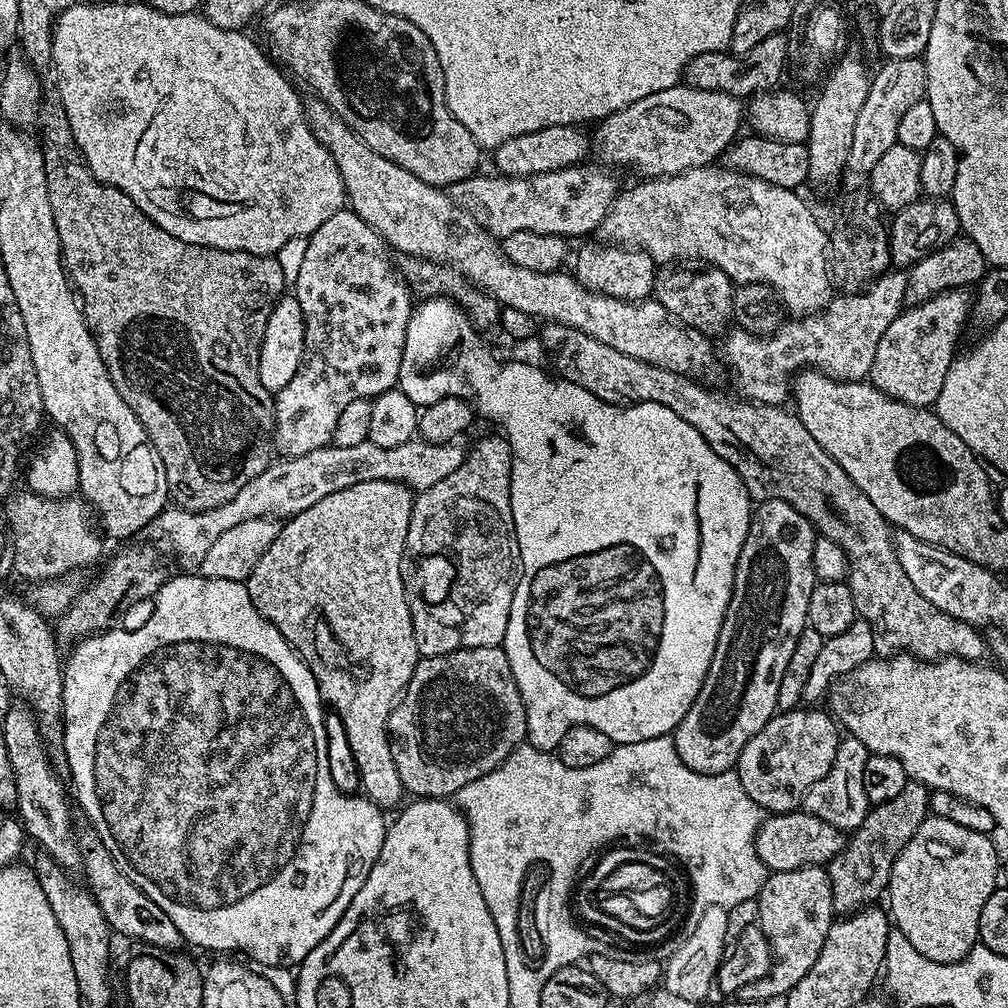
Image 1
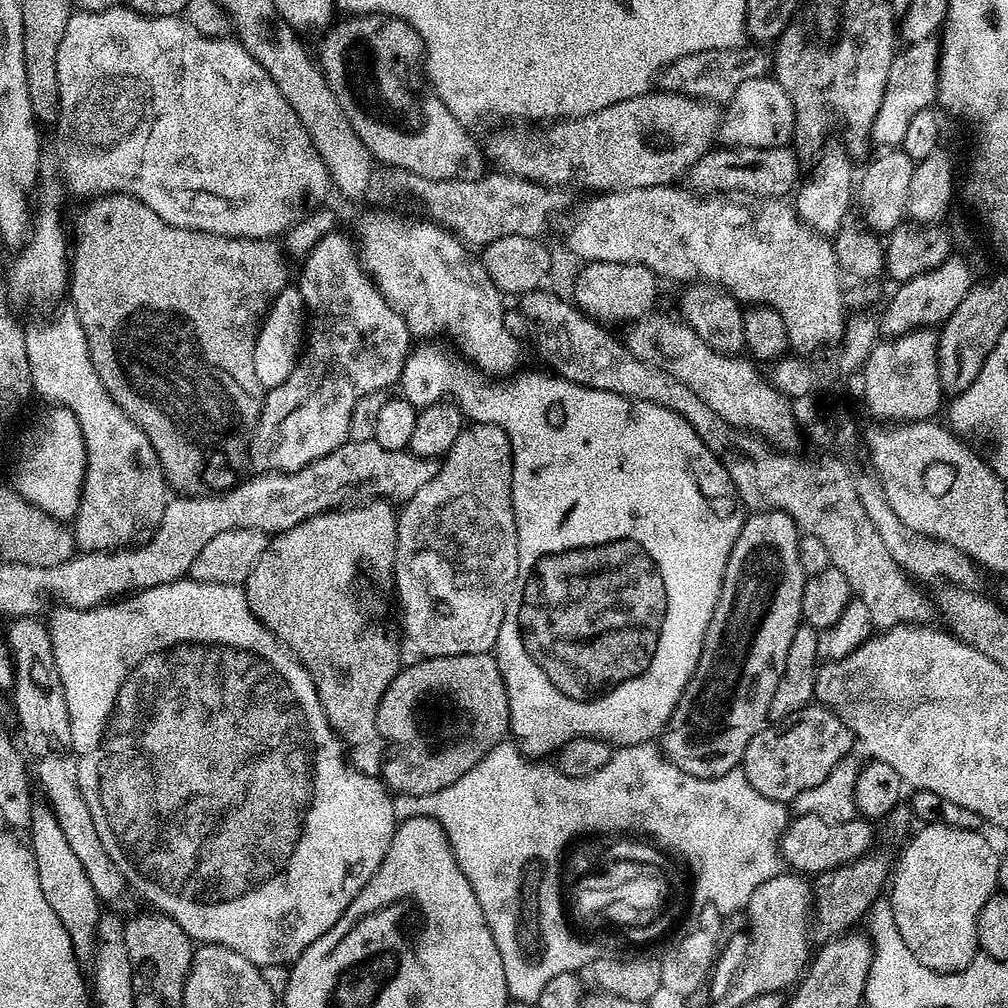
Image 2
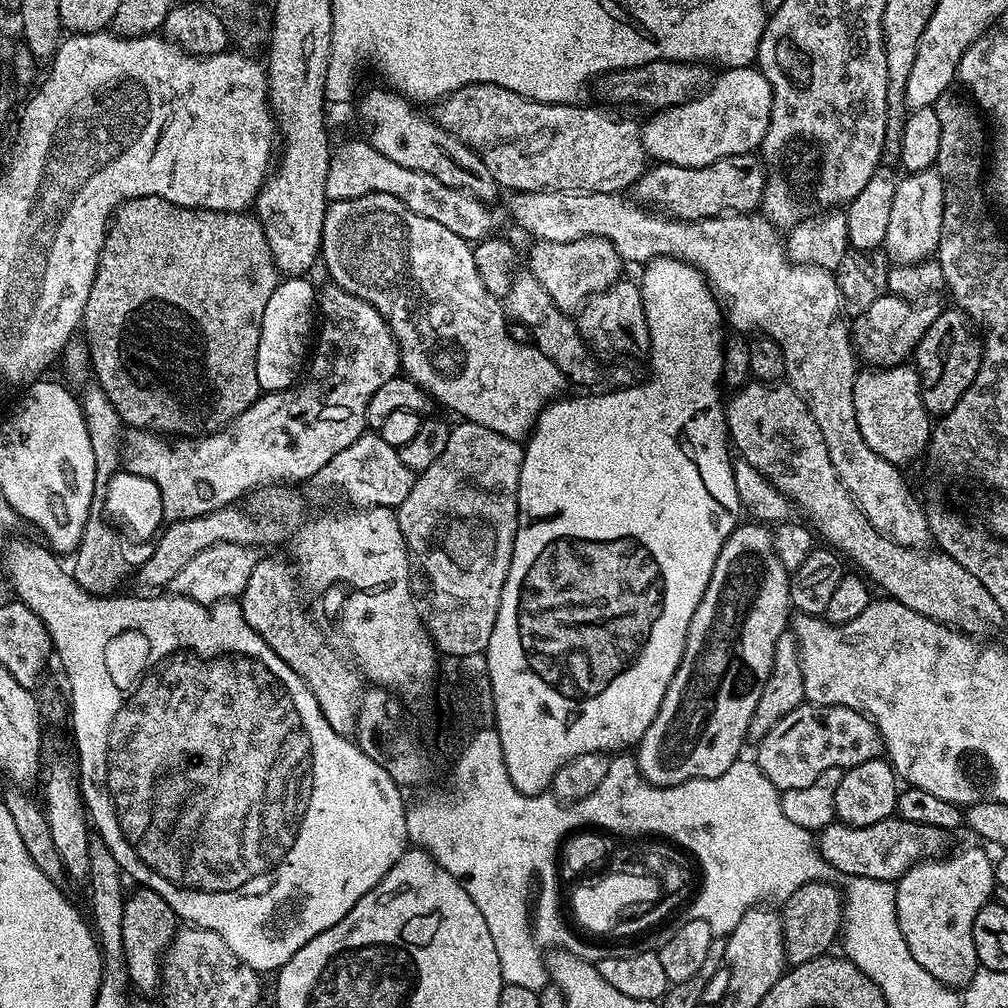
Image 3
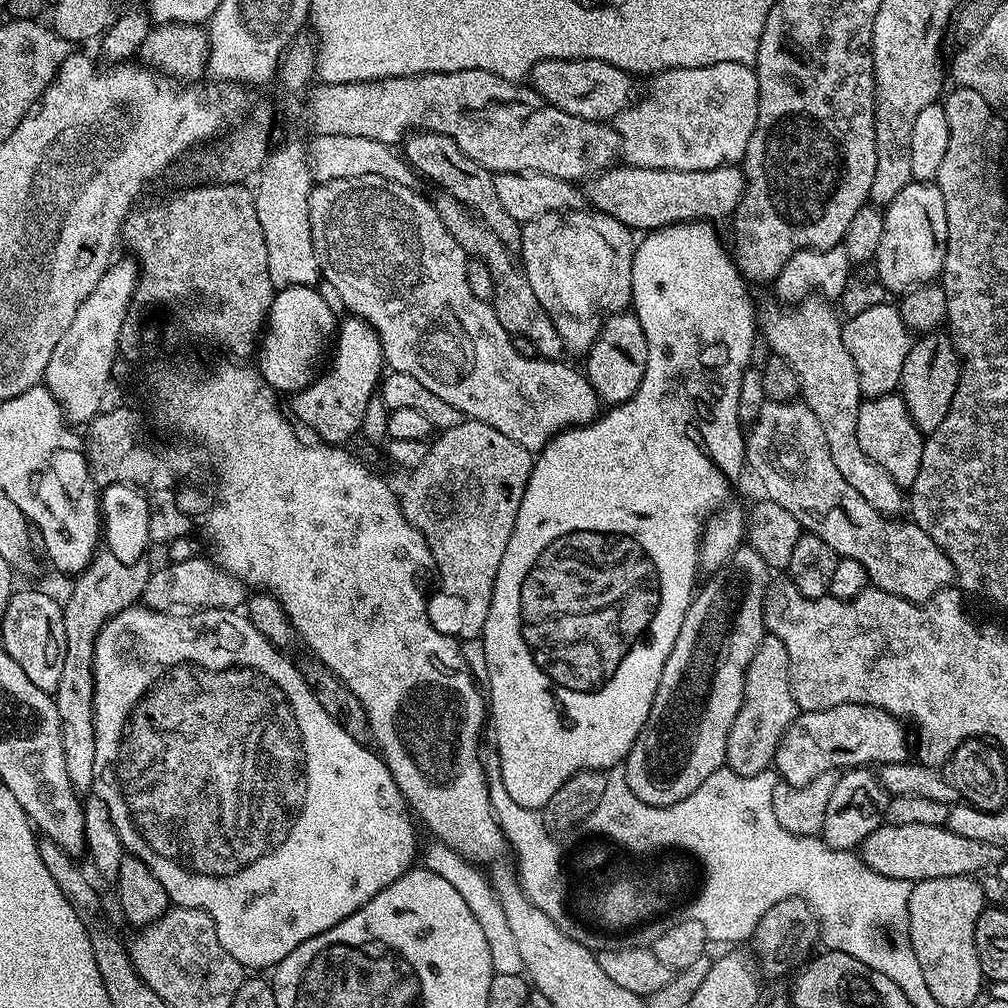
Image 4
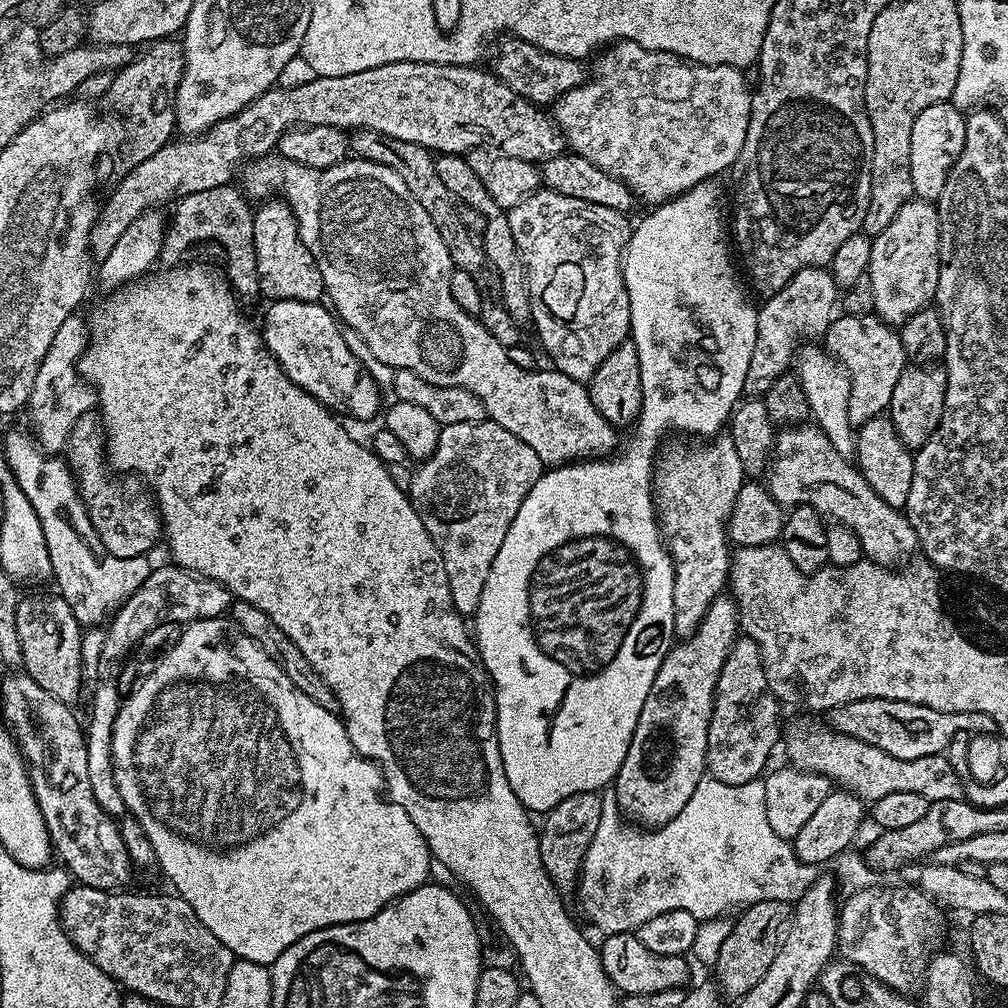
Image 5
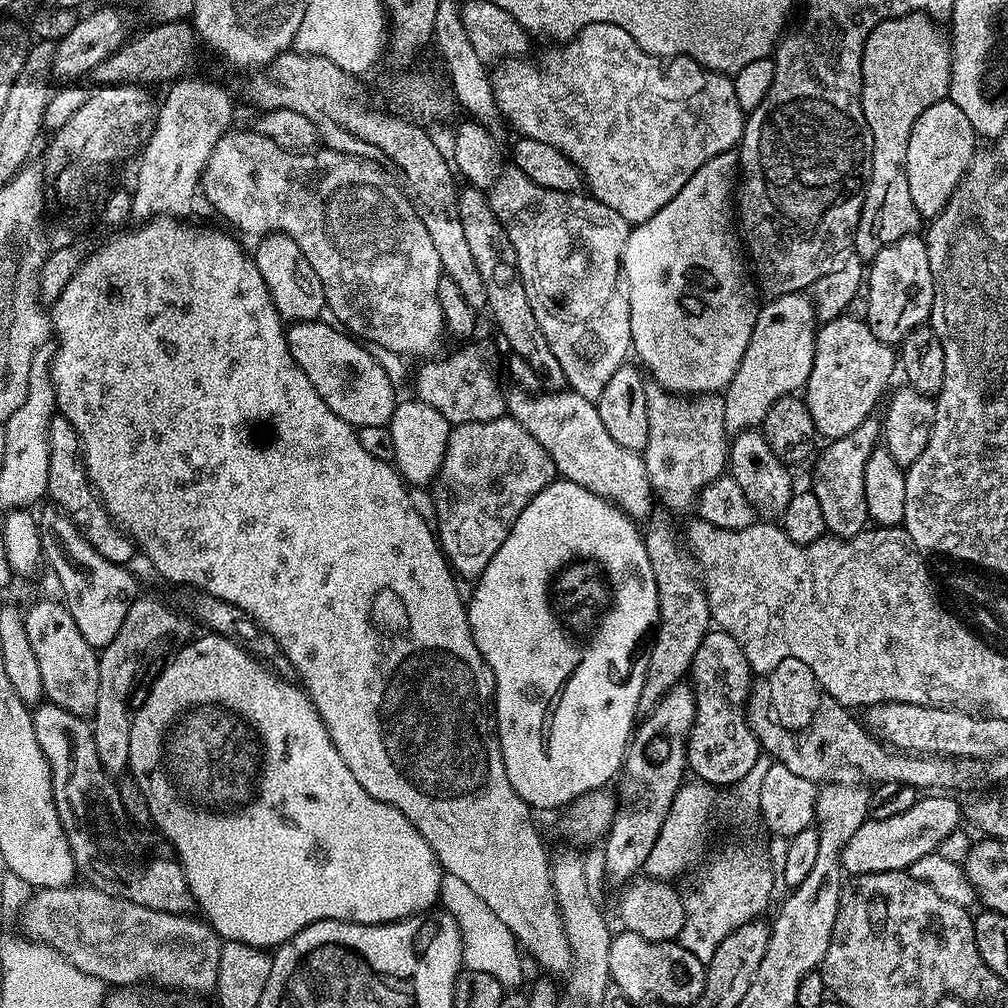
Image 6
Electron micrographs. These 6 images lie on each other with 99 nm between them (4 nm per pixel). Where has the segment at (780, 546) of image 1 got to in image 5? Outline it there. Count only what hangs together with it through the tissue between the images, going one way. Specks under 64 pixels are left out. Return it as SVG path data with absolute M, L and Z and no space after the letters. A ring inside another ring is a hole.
M721 594L708 607L695 632L683 637L665 656L654 678L654 686L642 706L642 714L638 714L638 726L630 738L626 758L614 781L616 804L629 821L648 830L662 827L678 814L678 810L682 810L682 806L686 806L686 802L690 802L690 794L694 794L698 782L705 779L708 727L712 721L712 707L716 705L718 678L740 631L740 609L735 599L731 595Z

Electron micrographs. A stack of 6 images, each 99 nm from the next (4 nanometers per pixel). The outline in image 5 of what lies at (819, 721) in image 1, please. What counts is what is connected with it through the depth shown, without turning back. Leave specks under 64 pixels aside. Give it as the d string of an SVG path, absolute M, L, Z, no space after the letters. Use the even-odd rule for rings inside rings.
M862 698L849 704L843 704L837 708L831 709L830 717L831 727L844 735L853 736L862 742L869 743L870 746L876 746L879 750L884 750L892 754L895 758L914 759L924 758L926 755L938 755L947 753L948 747L959 738L960 732L965 734L975 733L995 733L997 731L996 723L990 718L990 714L981 712L943 712L934 710L930 706L918 706L914 702L898 702L890 698Z

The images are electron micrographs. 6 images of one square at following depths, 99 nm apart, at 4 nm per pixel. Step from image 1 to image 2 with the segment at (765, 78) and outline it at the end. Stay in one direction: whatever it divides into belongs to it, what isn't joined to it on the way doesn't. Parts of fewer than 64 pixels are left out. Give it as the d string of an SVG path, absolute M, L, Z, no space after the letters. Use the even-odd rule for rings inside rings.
M741 46L739 48L719 48L718 50L698 50L694 54L686 54L660 69L658 84L665 92L682 94L695 100L706 100L717 106L727 105L732 95L742 86L742 82L750 82L750 78L768 76L774 68L774 56L764 46Z

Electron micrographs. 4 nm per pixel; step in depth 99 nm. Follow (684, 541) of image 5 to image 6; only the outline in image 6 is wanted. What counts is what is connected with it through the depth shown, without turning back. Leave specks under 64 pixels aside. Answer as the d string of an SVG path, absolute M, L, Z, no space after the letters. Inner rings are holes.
M652 382L646 387L648 399L648 421L650 422L650 438L643 450L646 470L650 478L650 486L655 499L660 500L668 508L680 512L683 508L691 509L700 491L719 476L725 475L728 468L728 450L730 433L724 427L724 402L716 394L696 394L689 398L684 394L665 392L659 384ZM660 524L652 533L644 536L644 545L646 554L650 554L650 567L654 570L660 611L659 621L651 637L652 649L648 652L648 664L644 668L644 685L640 694L639 707L650 710L672 687L689 675L694 654L698 654L702 638L710 631L712 615L701 577L689 553L680 552L675 534L666 525Z

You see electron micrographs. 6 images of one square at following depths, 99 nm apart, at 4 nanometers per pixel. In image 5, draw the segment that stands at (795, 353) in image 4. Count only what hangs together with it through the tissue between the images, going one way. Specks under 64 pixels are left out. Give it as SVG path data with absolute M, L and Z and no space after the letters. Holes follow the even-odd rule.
M808 342L799 349L794 372L800 378L800 385L808 399L808 411L816 427L824 431L826 438L830 438L830 446L834 446L838 454L855 457L857 429L850 422L848 410L849 398L852 396L852 377L845 372L844 365L835 356L828 355L819 343Z

